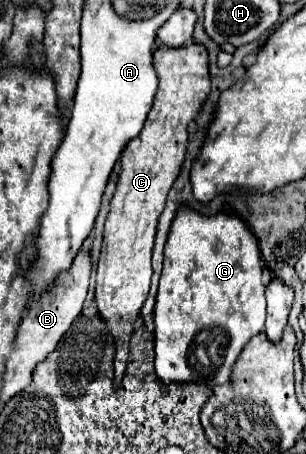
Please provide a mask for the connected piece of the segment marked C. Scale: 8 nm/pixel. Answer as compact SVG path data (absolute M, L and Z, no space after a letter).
M203 44L183 48L159 46L153 54L159 76L159 88L153 108L145 120L143 130L135 136L121 154L121 172L111 212L105 222L105 238L97 264L95 300L101 318L105 318L109 332L117 340L115 356L115 382L121 382L127 356L129 338L135 328L135 318L141 312L151 284L151 248L157 232L159 216L165 208L167 194L179 176L187 152L187 126L201 112L207 96L211 94L209 82L209 54Z

